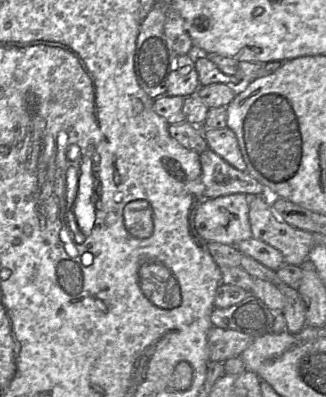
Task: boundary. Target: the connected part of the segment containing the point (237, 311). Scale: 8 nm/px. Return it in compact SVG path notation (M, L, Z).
M252 294L228 308L214 308L211 313L213 326L235 330L254 338L272 332L274 312Z

